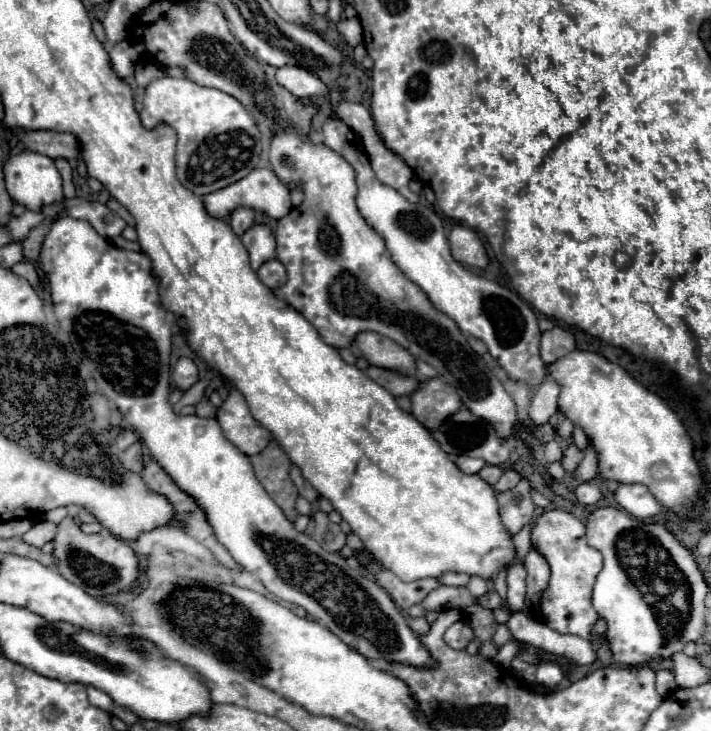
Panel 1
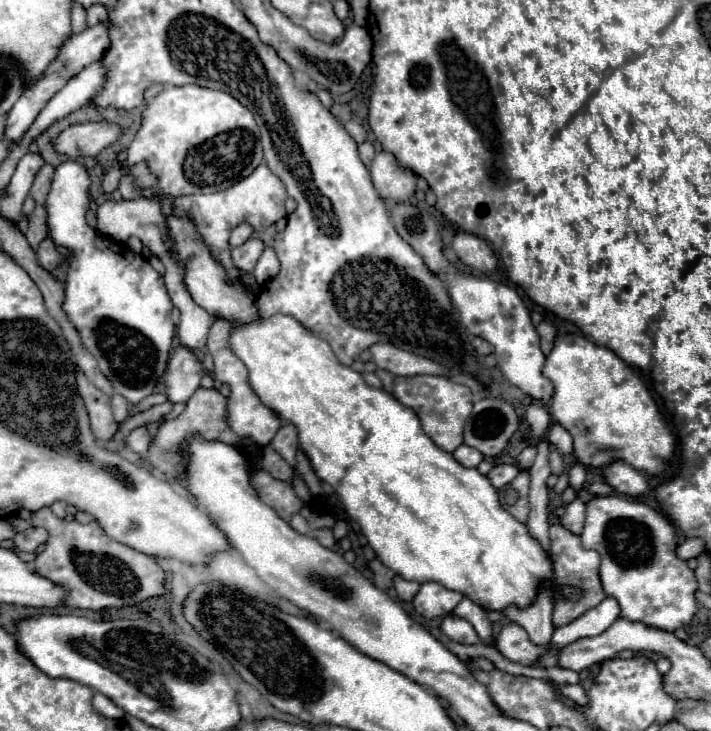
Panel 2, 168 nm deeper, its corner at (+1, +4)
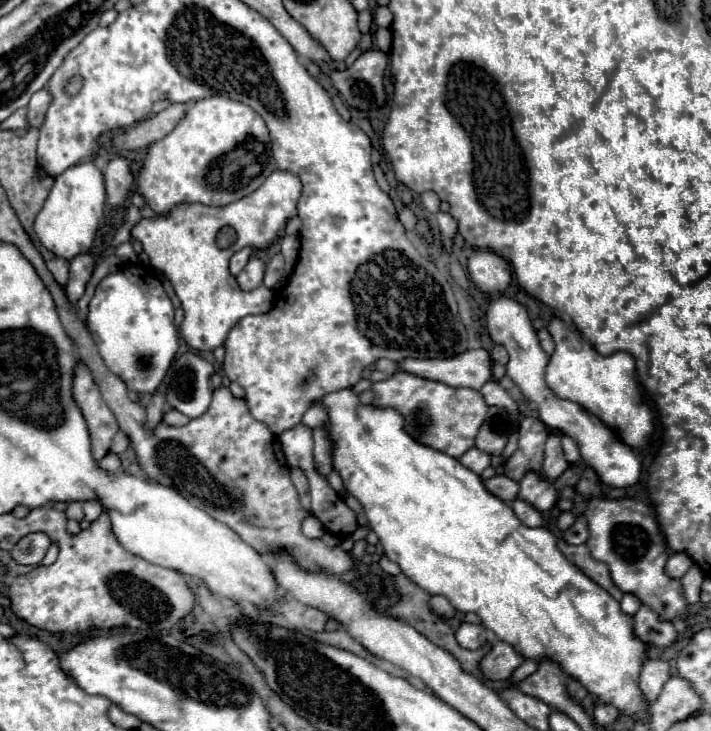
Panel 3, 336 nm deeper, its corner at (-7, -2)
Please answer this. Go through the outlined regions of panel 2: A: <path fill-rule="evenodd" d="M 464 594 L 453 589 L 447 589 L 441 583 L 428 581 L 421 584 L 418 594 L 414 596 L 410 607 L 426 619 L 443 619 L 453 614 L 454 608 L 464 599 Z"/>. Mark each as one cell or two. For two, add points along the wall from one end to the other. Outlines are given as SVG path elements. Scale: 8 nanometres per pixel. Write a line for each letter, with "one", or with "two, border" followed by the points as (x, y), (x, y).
A: one

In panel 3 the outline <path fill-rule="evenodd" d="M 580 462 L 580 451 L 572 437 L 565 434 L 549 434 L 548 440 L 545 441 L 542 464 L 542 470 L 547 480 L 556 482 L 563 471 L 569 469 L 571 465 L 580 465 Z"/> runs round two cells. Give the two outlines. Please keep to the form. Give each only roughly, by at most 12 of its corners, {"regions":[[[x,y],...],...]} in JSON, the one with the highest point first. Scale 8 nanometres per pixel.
{"regions":[[[549,434],[545,441],[543,473],[556,482],[569,469],[561,436]],[[560,436],[566,461],[580,465],[581,455],[576,441]]]}

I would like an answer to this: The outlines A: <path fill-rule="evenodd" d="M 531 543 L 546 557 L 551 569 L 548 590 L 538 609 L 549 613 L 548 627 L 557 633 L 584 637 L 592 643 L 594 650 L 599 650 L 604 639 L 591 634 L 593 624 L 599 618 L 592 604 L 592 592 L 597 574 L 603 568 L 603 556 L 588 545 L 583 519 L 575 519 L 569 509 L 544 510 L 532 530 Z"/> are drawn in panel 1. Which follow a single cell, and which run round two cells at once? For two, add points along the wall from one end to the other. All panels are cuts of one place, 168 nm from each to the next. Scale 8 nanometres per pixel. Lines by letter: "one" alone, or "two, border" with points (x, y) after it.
A: one

